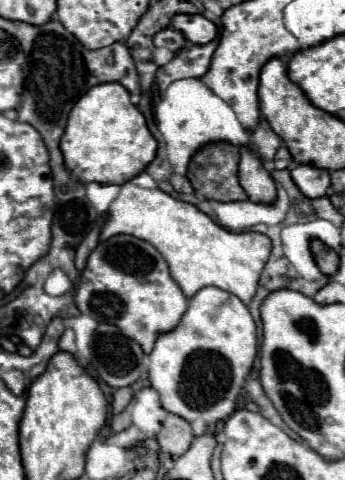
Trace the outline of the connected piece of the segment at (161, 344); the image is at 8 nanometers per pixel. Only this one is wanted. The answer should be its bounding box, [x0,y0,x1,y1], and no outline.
[149,287,257,425]

